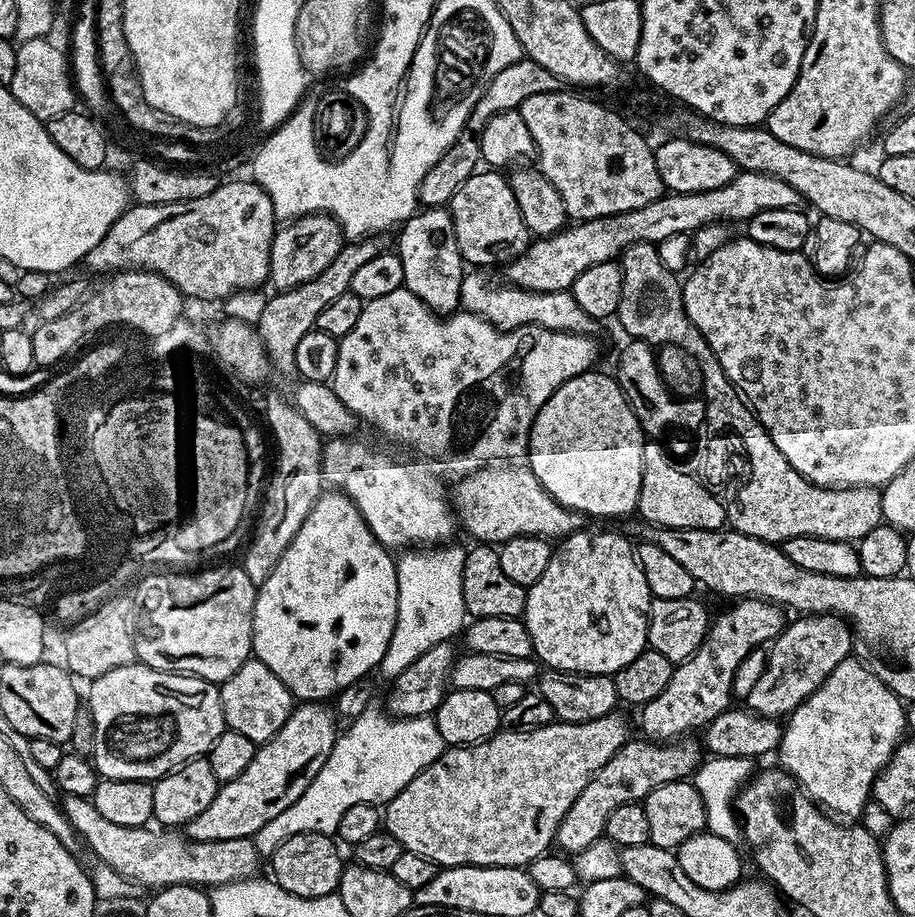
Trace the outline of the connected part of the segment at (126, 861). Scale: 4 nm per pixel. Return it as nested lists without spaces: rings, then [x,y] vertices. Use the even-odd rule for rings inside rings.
[[[64,796],[64,817],[67,818],[80,840],[92,847],[92,856],[106,862],[118,874],[125,876],[137,886],[159,890],[169,884],[195,884],[205,890],[229,884],[235,880],[250,880],[257,875],[256,867],[262,857],[255,843],[249,838],[230,838],[222,842],[198,842],[176,830],[157,830],[152,826],[127,828],[118,822],[106,822],[83,796]],[[153,828],[153,829],[152,829]],[[160,831],[160,832],[155,832]],[[180,835],[180,836],[179,836]]]

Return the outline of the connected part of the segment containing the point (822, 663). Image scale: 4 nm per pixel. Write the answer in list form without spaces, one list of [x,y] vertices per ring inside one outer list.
[[[804,614],[789,623],[770,644],[772,653],[764,673],[752,684],[748,692],[747,707],[761,716],[787,717],[807,700],[838,666],[838,662],[853,655],[854,633],[843,616],[831,614]]]

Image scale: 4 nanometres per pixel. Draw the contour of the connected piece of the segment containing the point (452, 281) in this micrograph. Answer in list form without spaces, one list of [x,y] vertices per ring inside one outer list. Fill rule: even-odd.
[[[444,206],[417,210],[399,225],[399,232],[398,255],[404,267],[404,287],[422,298],[437,314],[457,311],[462,277],[460,267],[465,267],[466,262],[460,257],[451,211]],[[428,276],[432,277],[428,280]]]

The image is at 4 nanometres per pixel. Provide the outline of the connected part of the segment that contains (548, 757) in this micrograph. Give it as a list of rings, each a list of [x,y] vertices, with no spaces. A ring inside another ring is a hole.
[[[613,714],[594,718],[590,722],[574,722],[573,724],[553,722],[529,732],[501,730],[480,744],[449,747],[435,762],[423,768],[395,798],[387,801],[382,812],[383,827],[394,838],[398,838],[404,851],[422,854],[422,858],[430,858],[440,868],[453,868],[467,864],[477,864],[483,868],[524,868],[553,847],[558,826],[562,822],[562,818],[566,818],[566,810],[570,810],[570,806],[574,806],[574,798],[578,798],[578,794],[582,794],[586,782],[590,782],[592,775],[598,770],[602,770],[602,766],[606,766],[606,762],[610,762],[610,758],[614,758],[614,754],[625,744],[629,736],[630,733],[628,733],[627,726],[624,725],[623,718],[620,717],[620,714]]]

